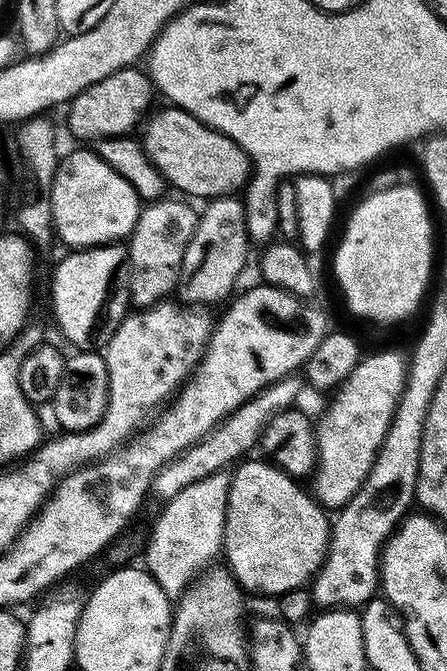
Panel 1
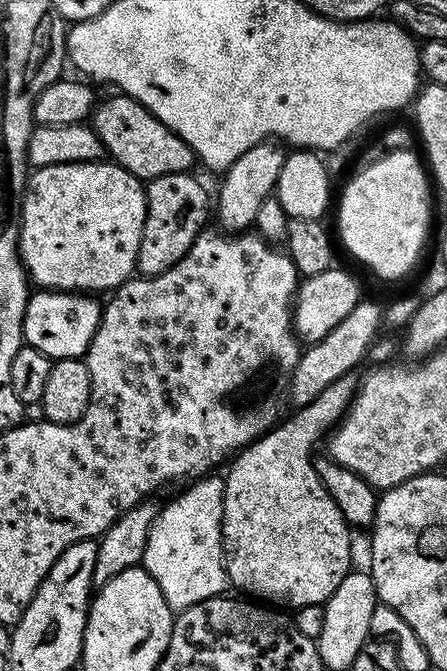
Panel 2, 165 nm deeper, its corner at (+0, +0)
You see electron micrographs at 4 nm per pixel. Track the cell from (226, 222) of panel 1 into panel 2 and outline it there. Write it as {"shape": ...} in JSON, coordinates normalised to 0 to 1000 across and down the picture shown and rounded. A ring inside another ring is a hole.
{"shape":[[[593,212],[559,218],[550,230],[532,235],[497,259],[492,288],[479,292],[479,322],[492,326],[490,338],[510,349],[537,349],[562,341],[577,325],[586,301],[595,301],[617,285],[622,259],[631,259],[631,241],[640,227],[624,213]]]}

